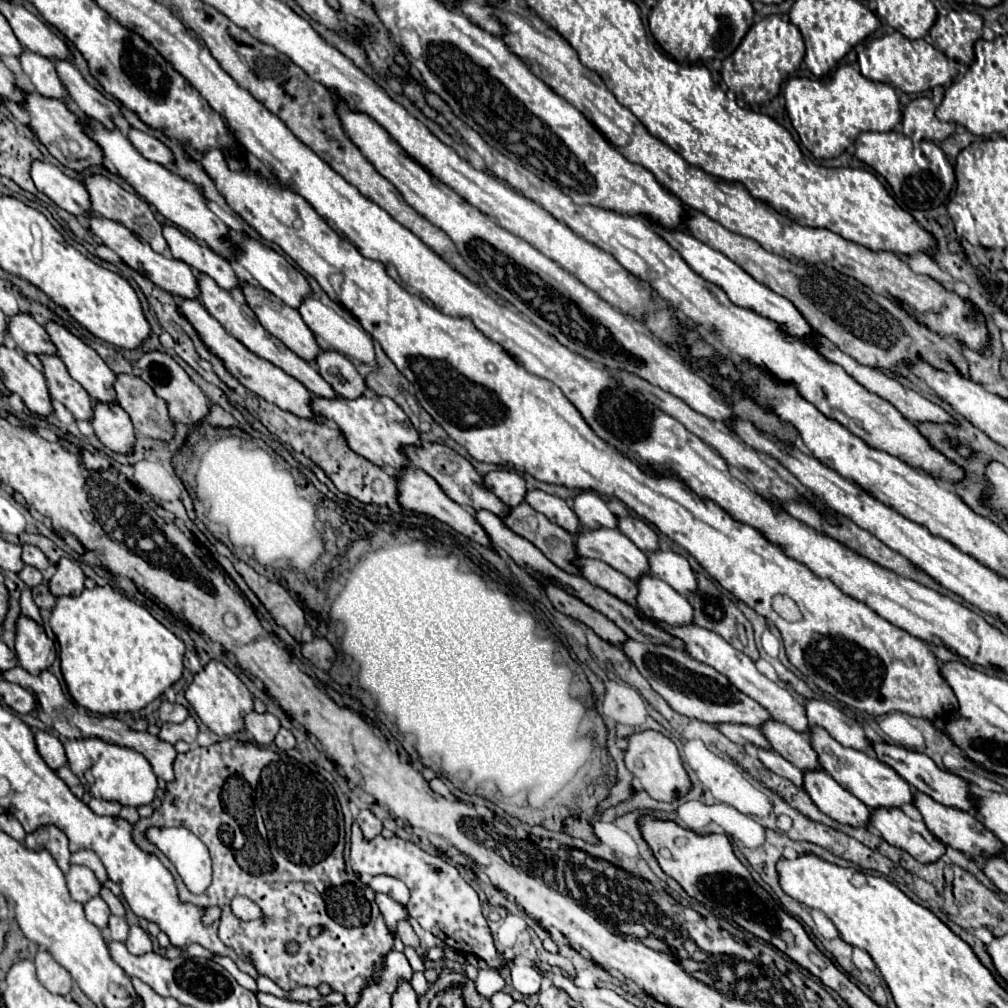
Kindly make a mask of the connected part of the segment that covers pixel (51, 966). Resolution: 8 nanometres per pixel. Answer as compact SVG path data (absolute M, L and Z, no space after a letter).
M38 950L36 954L36 972L38 980L54 994L68 996L70 986L72 986L72 976L66 968L62 968L48 950Z

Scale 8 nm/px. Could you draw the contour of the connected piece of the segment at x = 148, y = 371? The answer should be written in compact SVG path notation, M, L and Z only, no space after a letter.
M150 350L144 356L140 356L136 366L140 368L140 378L144 382L148 382L152 386L152 390L156 392L156 396L160 396L168 404L168 412L170 412L172 420L184 422L184 424L196 424L198 420L202 420L208 414L206 396L190 380L190 376L182 370L182 366L172 356L168 356L164 352L158 352L158 350Z

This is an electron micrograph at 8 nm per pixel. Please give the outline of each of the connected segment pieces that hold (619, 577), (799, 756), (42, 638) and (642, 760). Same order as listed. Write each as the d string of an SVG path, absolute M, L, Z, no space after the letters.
M580 558L578 560L580 572L586 580L590 580L594 586L610 592L612 596L634 604L638 596L638 584L626 578L624 574L616 572L612 566L604 564L602 560L592 560L592 558Z
M776 720L764 724L762 734L768 738L772 748L782 758L786 758L790 764L794 764L796 768L808 770L808 772L822 770L820 758L818 758L816 750L812 748L808 736L804 736L800 732L794 732L792 728L788 728L786 724L780 724Z
M20 614L16 620L16 654L20 666L28 672L40 672L54 662L56 646L36 620Z
M644 730L644 732L628 736L628 748L624 752L624 764L640 780L642 788L654 800L672 802L678 794L684 794L690 788L690 780L688 780L688 774L682 766L676 744L668 736L664 736L656 730Z

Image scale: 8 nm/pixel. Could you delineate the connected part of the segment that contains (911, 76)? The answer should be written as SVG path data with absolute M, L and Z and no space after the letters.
M900 32L886 34L868 43L859 43L855 51L860 72L864 77L890 84L906 94L918 94L934 86L944 86L953 79L959 67L958 62L946 58L944 52L936 50L926 40L908 40Z

